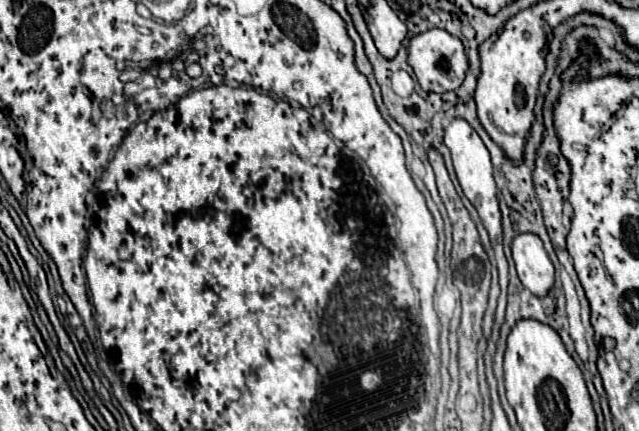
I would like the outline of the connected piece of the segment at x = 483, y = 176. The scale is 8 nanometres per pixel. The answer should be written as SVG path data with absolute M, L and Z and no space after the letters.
M452 119L450 125L444 129L444 143L452 153L452 163L454 163L454 171L458 177L458 183L464 191L464 195L470 199L470 203L476 207L488 235L490 235L490 243L492 249L496 253L496 263L498 263L498 273L500 273L500 299L498 299L498 313L496 313L496 329L498 329L498 321L500 321L500 311L504 311L506 305L506 287L508 287L508 261L504 257L502 251L502 225L500 225L500 209L498 209L498 187L494 183L492 177L492 161L490 161L490 153L486 149L486 145L482 143L482 139L478 137L478 133L472 129L472 125L466 119Z

